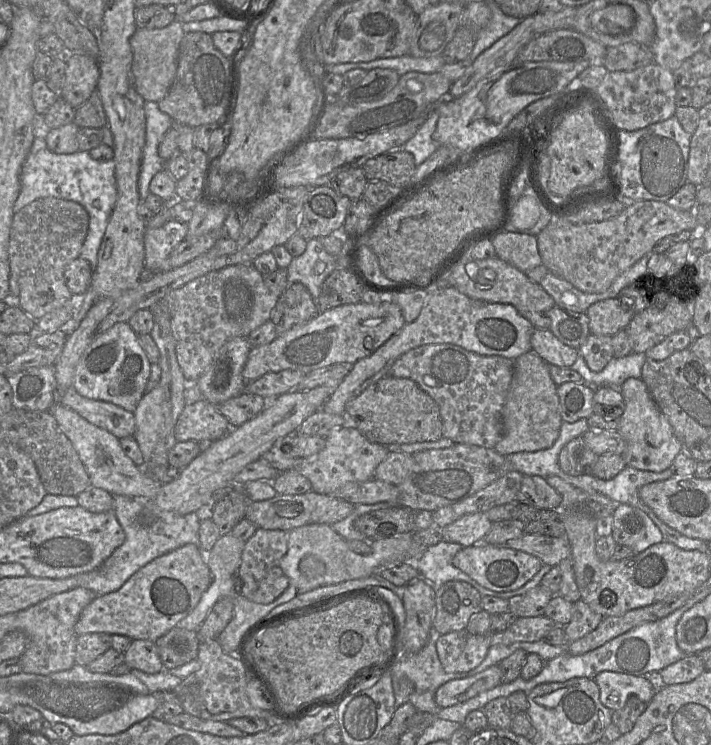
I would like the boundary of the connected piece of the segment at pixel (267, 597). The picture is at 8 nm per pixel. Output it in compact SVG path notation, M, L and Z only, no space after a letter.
M258 528L246 542L237 570L236 589L248 600L268 604L288 587L289 579L281 569L281 559L287 551L289 531Z

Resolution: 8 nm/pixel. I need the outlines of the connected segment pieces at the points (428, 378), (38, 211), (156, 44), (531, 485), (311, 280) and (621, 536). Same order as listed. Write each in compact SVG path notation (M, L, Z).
M430 344L401 355L388 376L414 381L436 402L443 437L454 443L494 449L503 435L502 408L513 374L514 360L479 355L454 344Z
M40 198L14 213L8 243L10 274L15 275L20 286L19 307L33 319L39 320L73 298L64 272L70 262L79 258L88 227L88 212L72 200Z
M174 20L164 28L137 28L130 38L132 85L144 101L158 103L166 96L174 81L179 44L185 34L182 23Z
M537 475L523 476L518 502L541 509L557 509L562 495L550 486L546 479Z
M317 238L308 239L305 252L293 258L286 269L288 284L301 283L305 285L316 302L323 282L335 269L337 269L337 259L325 250Z
M617 504L612 516L611 536L618 545L628 546L635 553L640 553L651 545L664 541L658 526L638 507Z

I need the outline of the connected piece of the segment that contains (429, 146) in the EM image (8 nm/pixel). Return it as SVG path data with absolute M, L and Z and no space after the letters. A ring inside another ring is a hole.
M433 105L429 108L427 120L403 146L403 150L414 156L416 167L422 164L438 148L436 142L433 140L438 120L437 105Z

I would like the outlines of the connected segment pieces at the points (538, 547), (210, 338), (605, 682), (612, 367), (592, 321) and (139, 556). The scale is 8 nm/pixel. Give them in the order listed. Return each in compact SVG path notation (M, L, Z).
M523 533L519 538L504 544L492 544L520 550L539 558L543 565L558 566L563 559L571 557L571 546L566 537L550 537Z
M239 264L195 278L149 308L154 316L151 337L160 352L161 378L159 384L142 397L133 412L136 419L134 438L143 454L141 469L156 482L166 484L173 480L168 454L178 442L175 426L186 405L185 381L199 379L229 340L247 337L269 320L278 298L253 265Z
M602 671L594 678L601 703L611 711L621 710L631 696L649 703L655 695L652 683L644 676Z
M632 352L622 358L613 357L602 371L594 372L589 369L582 355L578 353L576 361L570 368L582 376L585 384L593 388L620 389L628 378L640 379L646 360L645 354Z
M608 298L589 306L586 315L589 319L590 334L612 337L626 329L635 312L633 309L622 309L616 298Z
M113 495L113 500L112 512L125 532L125 541L98 568L81 576L80 587L93 591L97 595L116 591L135 572L155 558L186 544L198 546L198 531L203 513L193 512L179 516L171 523L156 520L150 525L144 525L140 522L140 514L145 507L144 500L122 495Z

